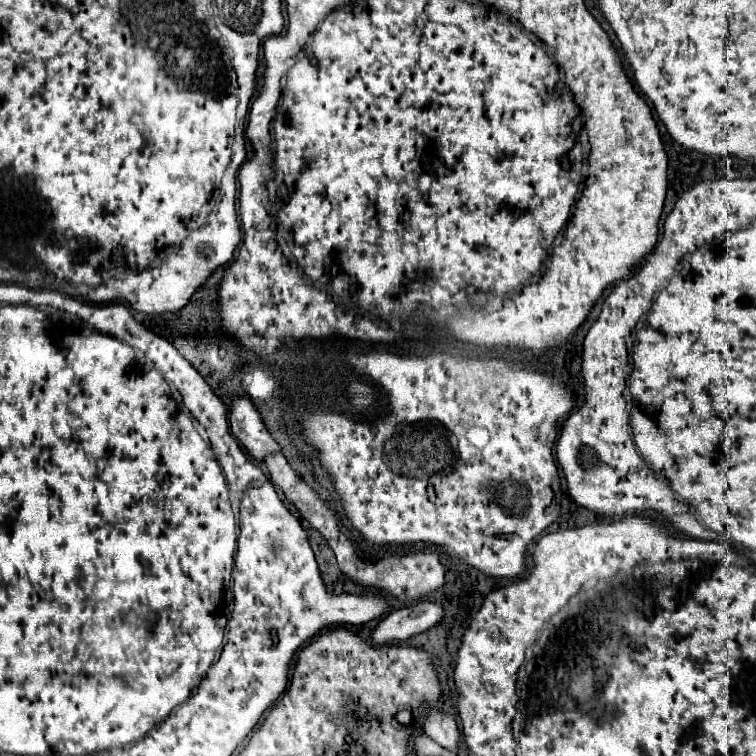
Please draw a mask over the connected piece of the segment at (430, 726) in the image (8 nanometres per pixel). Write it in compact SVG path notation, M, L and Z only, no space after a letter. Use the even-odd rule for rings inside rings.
M427 708L423 724L425 724L423 730L431 740L445 746L445 750L451 750L455 754L459 752L461 734L457 730L457 722L453 720L453 716L449 716L437 708Z

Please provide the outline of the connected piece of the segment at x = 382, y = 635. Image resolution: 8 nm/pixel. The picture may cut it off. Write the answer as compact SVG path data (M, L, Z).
M419 600L417 604L411 604L387 614L381 620L381 624L375 628L373 642L391 644L395 640L407 640L439 624L443 616L445 616L443 604L433 600Z

